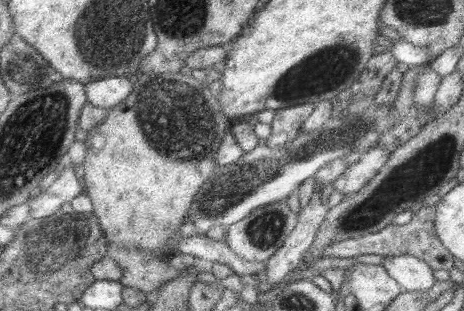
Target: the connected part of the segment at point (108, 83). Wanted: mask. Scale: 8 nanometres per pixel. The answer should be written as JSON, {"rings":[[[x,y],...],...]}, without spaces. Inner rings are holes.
{"rings":[[[120,76],[101,78],[101,80],[86,85],[89,103],[108,110],[126,101],[133,89],[134,83],[132,84],[127,77]]]}

